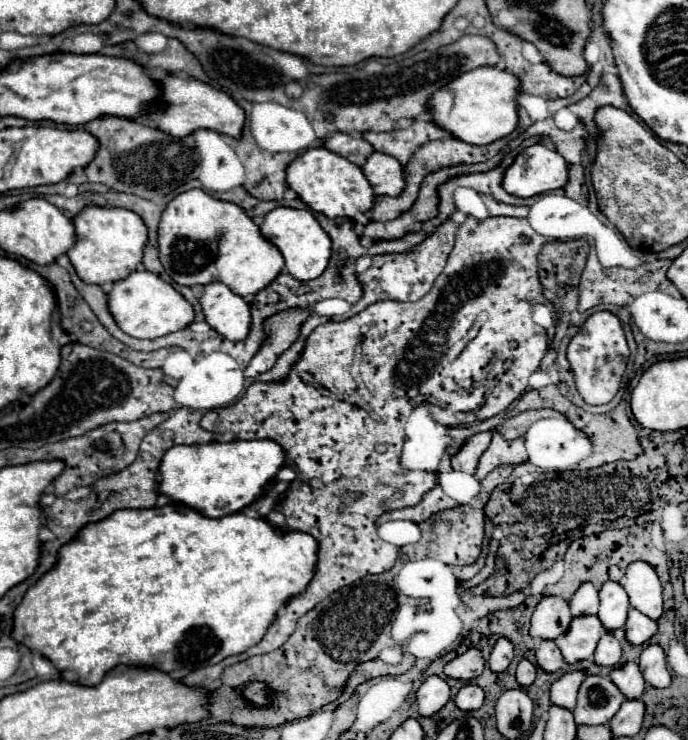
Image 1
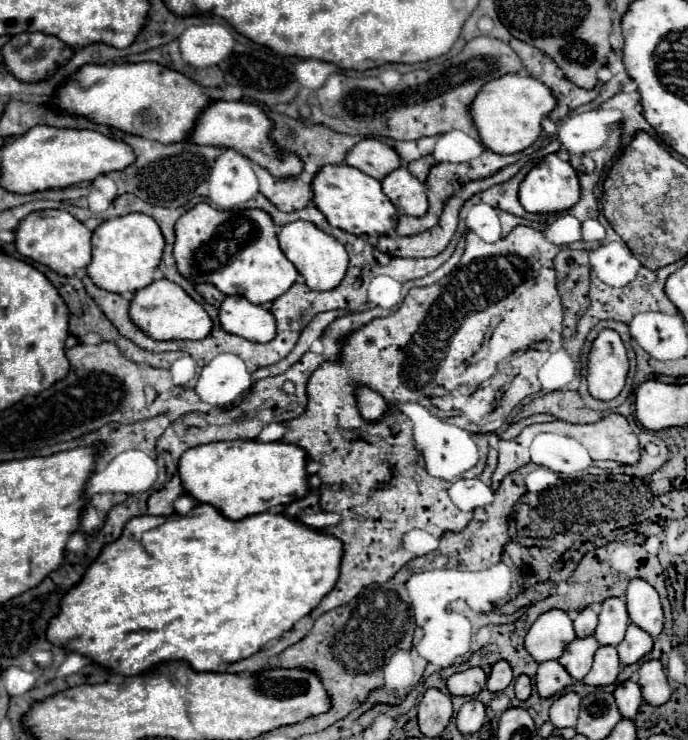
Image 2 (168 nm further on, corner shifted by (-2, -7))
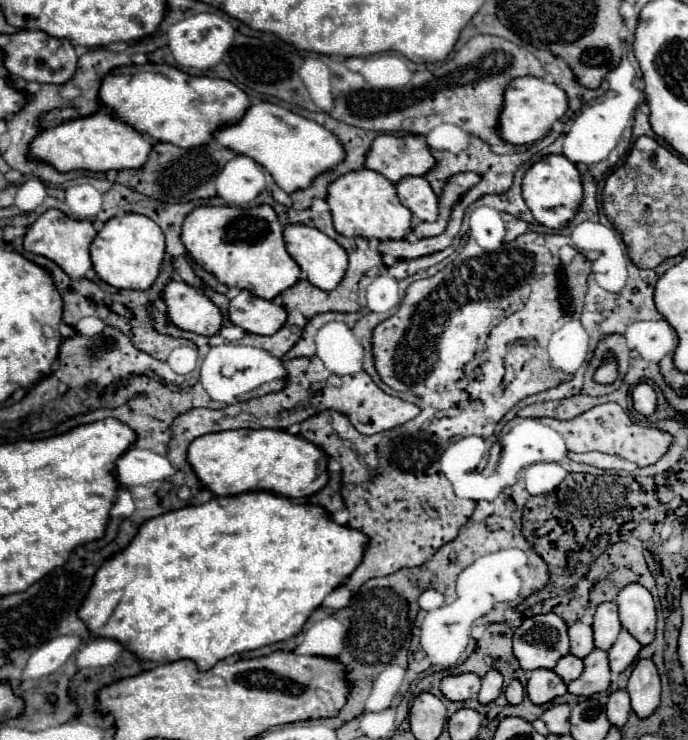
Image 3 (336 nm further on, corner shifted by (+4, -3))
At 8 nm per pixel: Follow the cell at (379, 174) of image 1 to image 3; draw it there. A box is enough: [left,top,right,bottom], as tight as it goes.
[396,176,438,222]

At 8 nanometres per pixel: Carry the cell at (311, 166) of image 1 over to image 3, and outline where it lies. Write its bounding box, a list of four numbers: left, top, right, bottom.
[326,168,412,240]

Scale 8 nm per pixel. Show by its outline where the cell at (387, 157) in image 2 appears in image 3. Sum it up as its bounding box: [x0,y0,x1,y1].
[366,134,434,182]

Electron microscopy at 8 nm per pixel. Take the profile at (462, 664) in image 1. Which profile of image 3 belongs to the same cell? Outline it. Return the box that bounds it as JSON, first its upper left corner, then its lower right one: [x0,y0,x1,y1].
[440,672,480,702]

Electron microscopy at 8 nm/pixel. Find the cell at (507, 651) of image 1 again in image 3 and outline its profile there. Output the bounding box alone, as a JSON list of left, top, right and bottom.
[478,670,502,704]

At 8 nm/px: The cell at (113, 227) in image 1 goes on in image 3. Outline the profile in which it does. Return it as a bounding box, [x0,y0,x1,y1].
[90,214,164,290]

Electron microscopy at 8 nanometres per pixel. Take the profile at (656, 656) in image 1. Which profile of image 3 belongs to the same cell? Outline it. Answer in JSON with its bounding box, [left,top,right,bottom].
[628,660,660,718]

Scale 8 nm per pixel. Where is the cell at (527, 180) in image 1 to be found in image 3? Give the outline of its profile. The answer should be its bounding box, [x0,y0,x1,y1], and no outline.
[522,154,582,228]

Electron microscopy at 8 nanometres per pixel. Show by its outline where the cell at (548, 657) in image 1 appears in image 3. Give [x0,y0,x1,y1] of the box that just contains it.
[526,668,566,704]

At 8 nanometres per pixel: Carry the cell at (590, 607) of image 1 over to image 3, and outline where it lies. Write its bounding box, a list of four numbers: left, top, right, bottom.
[568,622,594,658]

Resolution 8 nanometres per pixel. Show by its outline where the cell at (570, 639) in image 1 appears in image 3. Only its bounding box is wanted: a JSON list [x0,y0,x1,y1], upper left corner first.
[554,654,584,684]

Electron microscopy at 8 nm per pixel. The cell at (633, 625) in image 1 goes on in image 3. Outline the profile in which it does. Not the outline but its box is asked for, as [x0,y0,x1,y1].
[608,630,642,674]

